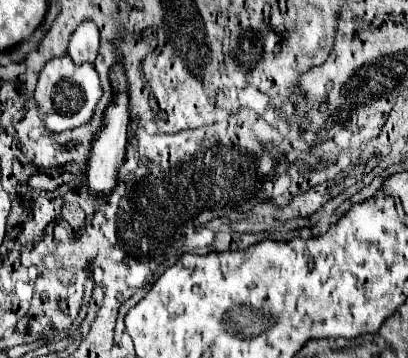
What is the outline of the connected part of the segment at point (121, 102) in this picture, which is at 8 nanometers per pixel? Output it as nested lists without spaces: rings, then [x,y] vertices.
[[[116,61],[110,73],[112,85],[116,89],[116,99],[110,103],[106,111],[104,127],[98,131],[98,135],[92,141],[92,155],[90,155],[90,167],[88,167],[88,187],[96,193],[108,193],[112,185],[116,185],[116,169],[120,167],[120,161],[124,161],[124,145],[126,145],[126,125],[128,125],[128,97],[126,97],[126,77],[122,65]]]

